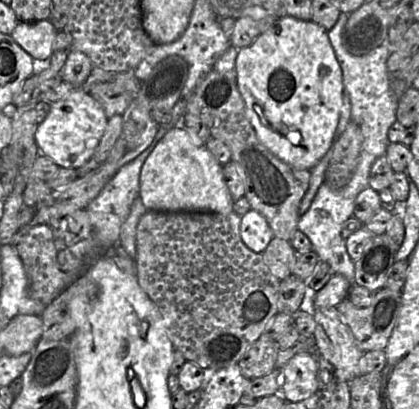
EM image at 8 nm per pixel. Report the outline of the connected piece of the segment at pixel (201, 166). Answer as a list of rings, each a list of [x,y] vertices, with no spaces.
[[[171,128],[143,163],[139,197],[148,210],[154,211],[227,215],[234,210],[223,166],[206,146],[197,144],[185,128]]]

